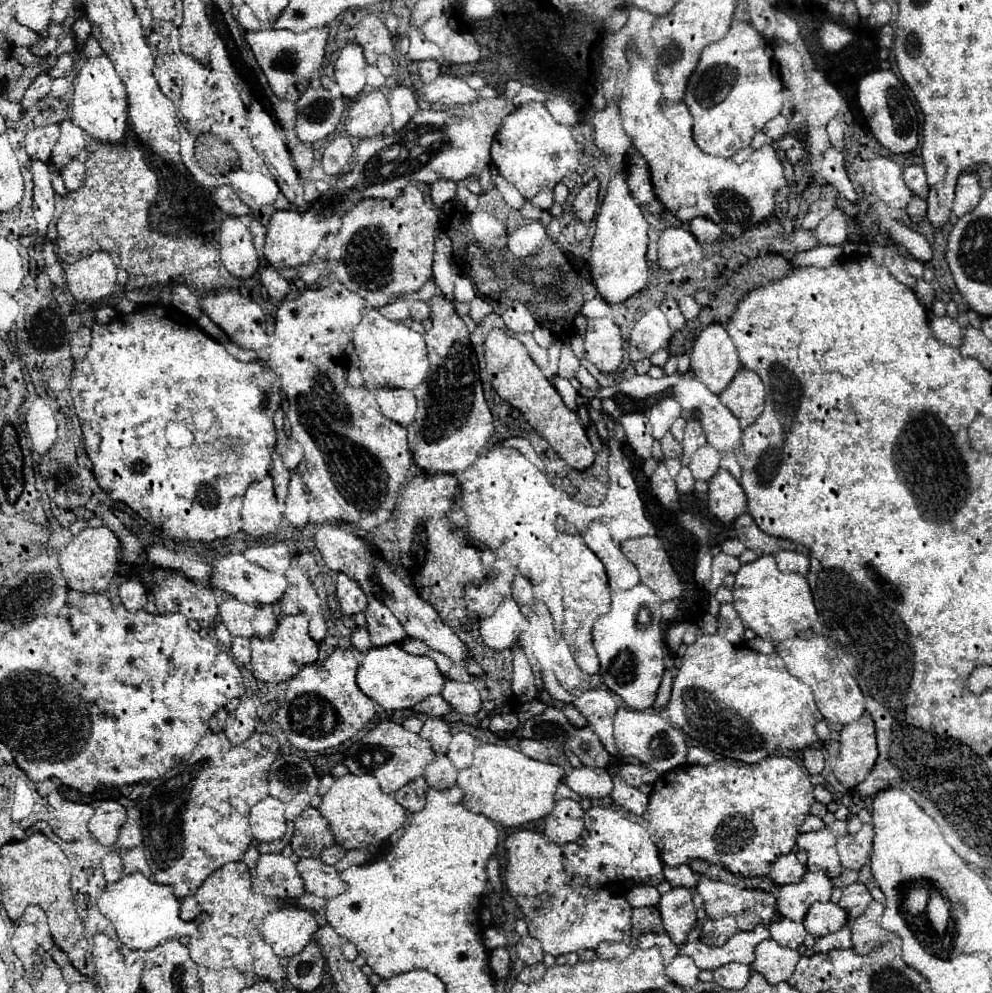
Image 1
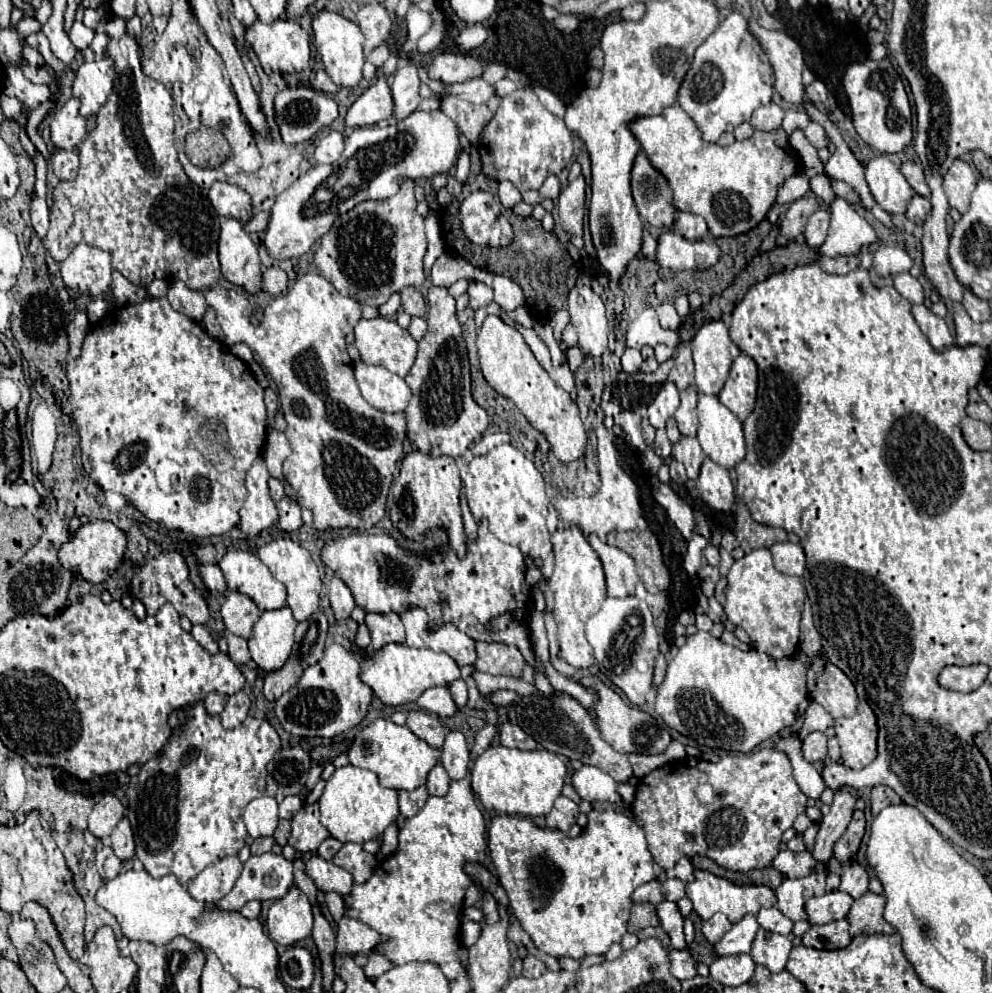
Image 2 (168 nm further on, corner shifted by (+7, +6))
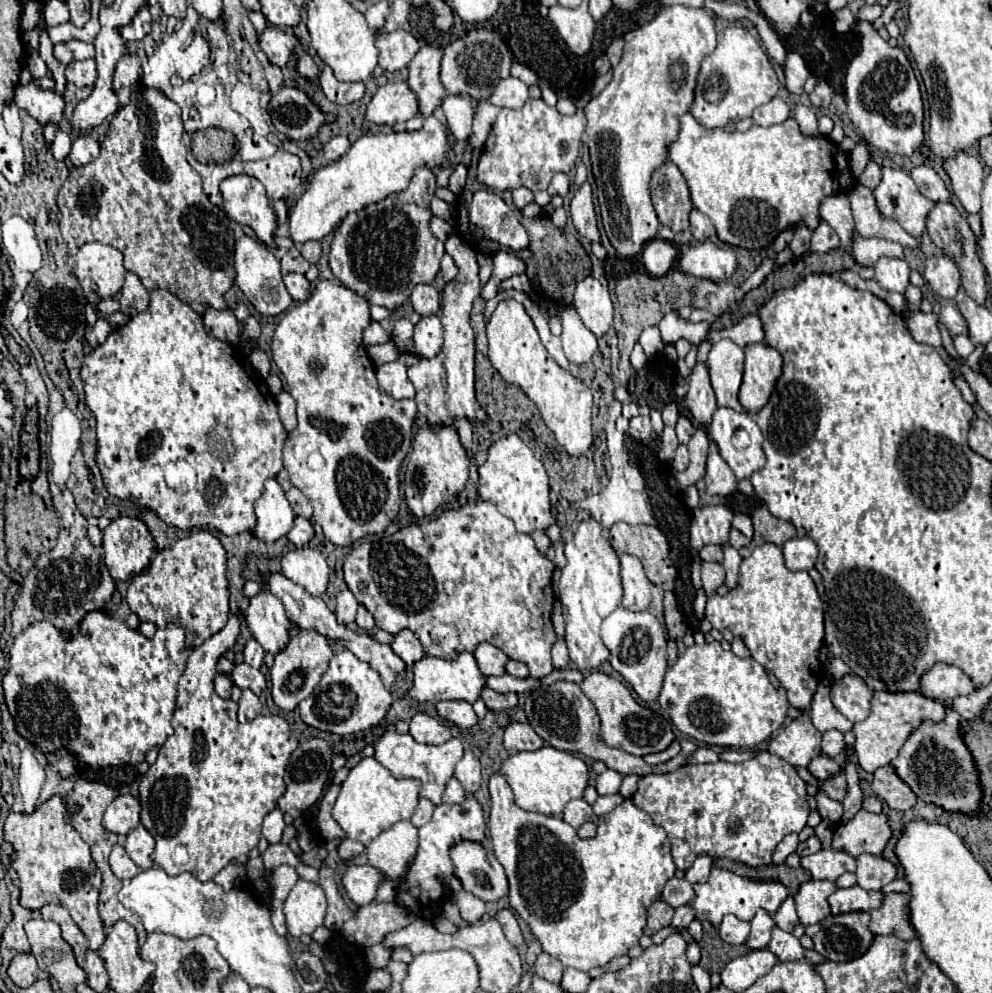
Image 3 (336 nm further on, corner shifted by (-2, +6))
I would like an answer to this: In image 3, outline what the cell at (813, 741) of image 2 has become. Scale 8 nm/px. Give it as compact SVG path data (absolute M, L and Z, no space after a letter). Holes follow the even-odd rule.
M832 729L832 731L826 731L822 735L822 753L824 755L836 757L838 753L844 751L844 747L846 747L846 743L844 743L844 735L840 731Z

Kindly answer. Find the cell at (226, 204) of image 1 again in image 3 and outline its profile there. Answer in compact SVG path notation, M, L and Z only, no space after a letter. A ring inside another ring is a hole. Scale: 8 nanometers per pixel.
M232 175L220 183L220 191L226 215L240 225L252 227L264 245L276 247L274 231L278 223L264 185L250 175Z

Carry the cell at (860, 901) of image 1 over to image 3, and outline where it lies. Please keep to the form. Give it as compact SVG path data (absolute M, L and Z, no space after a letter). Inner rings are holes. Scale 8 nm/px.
M864 853L856 859L858 869L856 869L856 877L858 877L858 885L864 889L872 889L878 891L884 885L892 883L898 875L898 869L894 863L886 861L882 855L870 855Z

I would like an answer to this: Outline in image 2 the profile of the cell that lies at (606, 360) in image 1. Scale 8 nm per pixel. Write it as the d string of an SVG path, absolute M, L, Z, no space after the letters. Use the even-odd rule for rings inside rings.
M573 287L569 291L571 323L579 335L579 347L585 355L601 357L607 351L609 323L605 305L591 287Z

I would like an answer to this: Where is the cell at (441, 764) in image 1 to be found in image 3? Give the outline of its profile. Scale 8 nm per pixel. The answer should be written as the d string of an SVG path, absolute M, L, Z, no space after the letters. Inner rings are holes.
M452 777L450 779L450 783L448 783L448 787L446 787L446 791L444 791L444 797L442 797L442 801L444 803L462 803L466 799L466 791L462 789L462 785L458 783L458 779L456 777Z

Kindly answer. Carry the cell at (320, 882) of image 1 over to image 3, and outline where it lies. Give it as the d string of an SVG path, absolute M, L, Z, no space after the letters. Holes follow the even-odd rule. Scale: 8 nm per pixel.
M350 865L342 877L348 897L356 905L366 905L374 901L376 891L382 883L382 873L378 873L370 865Z

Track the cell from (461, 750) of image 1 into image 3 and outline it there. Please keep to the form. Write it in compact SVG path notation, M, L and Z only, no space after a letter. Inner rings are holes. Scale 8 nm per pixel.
M466 751L464 757L458 761L454 775L460 781L460 785L466 789L466 793L474 795L480 789L480 783L482 783L480 771L482 771L480 761L470 751Z

